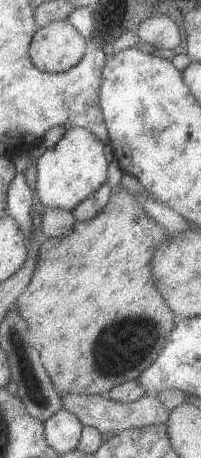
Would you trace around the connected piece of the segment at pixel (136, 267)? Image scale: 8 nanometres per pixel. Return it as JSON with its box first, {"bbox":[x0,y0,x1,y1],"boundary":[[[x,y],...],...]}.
{"bbox":[17,187,177,395],"boundary":[[[118,187],[114,189],[109,202],[90,221],[76,221],[71,234],[66,237],[49,237],[41,242],[38,251],[38,263],[34,270],[31,282],[17,300],[21,316],[27,321],[28,328],[25,330],[25,339],[31,343],[40,354],[43,366],[49,373],[54,387],[59,393],[79,393],[84,395],[105,395],[113,387],[126,383],[127,381],[137,381],[143,371],[146,371],[163,350],[169,333],[175,328],[177,323],[176,314],[169,308],[165,299],[161,296],[157,288],[152,269],[152,258],[155,251],[161,249],[172,236],[162,224],[154,221],[146,210],[136,201],[127,189]]]}

